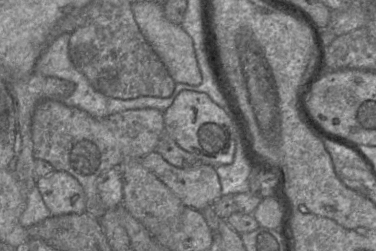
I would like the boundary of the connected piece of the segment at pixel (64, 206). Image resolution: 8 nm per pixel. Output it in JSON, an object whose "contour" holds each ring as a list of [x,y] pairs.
{"contour":[[[64,171],[36,179],[38,188],[51,216],[81,214],[86,212],[86,195],[80,183]]]}

